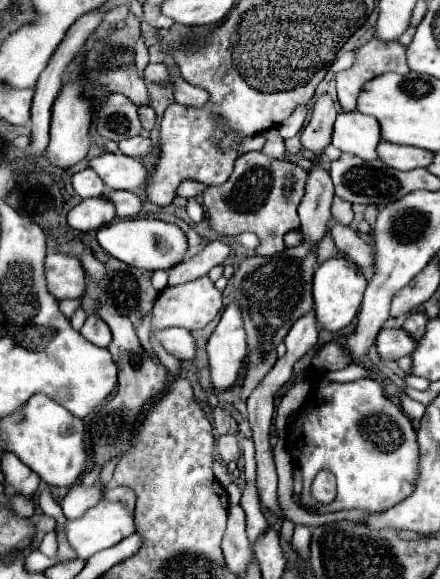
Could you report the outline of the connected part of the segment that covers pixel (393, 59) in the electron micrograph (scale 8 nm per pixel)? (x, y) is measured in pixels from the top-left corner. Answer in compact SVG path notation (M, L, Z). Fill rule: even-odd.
M373 38L357 50L355 64L343 72L337 72L335 76L341 108L355 110L355 100L361 92L361 86L385 72L409 72L409 66L405 62L405 46L399 42L383 42Z

